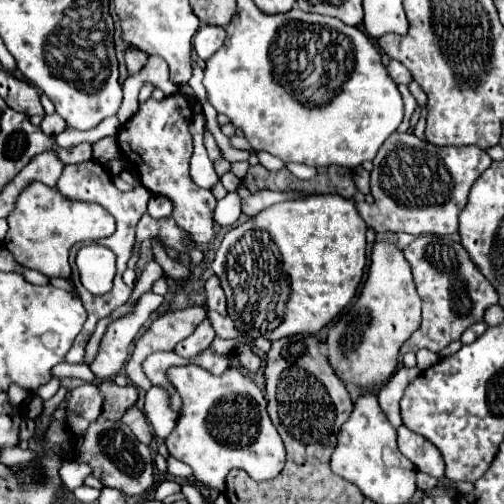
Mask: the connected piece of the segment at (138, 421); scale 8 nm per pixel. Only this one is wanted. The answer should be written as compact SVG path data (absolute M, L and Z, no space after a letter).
M129 407L127 413L123 415L123 423L127 423L127 425L131 427L131 431L135 433L135 437L137 437L141 443L149 445L149 441L153 439L153 431L151 431L149 421L147 421L147 417L145 417L143 411L139 411L137 407Z

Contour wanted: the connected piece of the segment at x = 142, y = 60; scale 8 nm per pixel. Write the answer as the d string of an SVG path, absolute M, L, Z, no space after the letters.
M129 45L129 47L127 47L127 51L125 51L125 65L127 65L129 75L137 73L137 71L147 63L147 57L149 57L147 53L143 53L141 49L137 49L137 47Z

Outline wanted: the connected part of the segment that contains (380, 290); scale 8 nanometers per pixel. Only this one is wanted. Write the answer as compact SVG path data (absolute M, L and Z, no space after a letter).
M377 241L373 245L367 281L353 305L353 313L355 315L343 315L335 327L329 329L329 361L347 383L357 387L383 385L397 369L401 345L421 325L421 299L415 291L409 263L403 251L391 241Z

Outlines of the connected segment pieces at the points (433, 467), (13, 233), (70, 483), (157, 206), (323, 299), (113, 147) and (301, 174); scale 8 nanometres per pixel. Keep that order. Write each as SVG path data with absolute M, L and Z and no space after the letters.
M401 425L397 429L397 443L399 443L399 451L417 465L419 471L433 475L437 479L441 479L445 475L445 463L443 457L439 453L439 449L429 443L425 437L413 433L411 429L407 429L405 425Z
M29 185L15 205L15 211L7 217L9 231L5 243L11 241L11 253L15 261L27 269L37 269L47 277L69 279L69 249L79 241L93 241L109 237L115 231L115 219L101 205L67 201L57 189L47 185Z
M65 461L59 469L59 477L63 481L63 485L73 491L77 487L83 485L83 479L91 473L91 467L89 465L83 465L79 461Z
M151 197L149 201L149 207L147 207L147 213L153 217L153 219L161 219L161 217L167 217L171 215L171 201L167 201L167 197Z
M311 195L307 199L295 199L295 201L285 201L285 203L277 203L265 211L261 211L259 215L247 219L243 225L237 225L235 229L231 229L223 241L221 247L215 251L213 257L213 271L221 281L221 287L225 291L227 297L227 313L229 317L235 321L235 327L239 331L251 333L251 337L265 337L269 341L281 339L281 337L289 337L289 335L315 335L319 333L323 327L327 327L347 305L351 302L357 293L357 287L361 283L363 277L363 269L367 263L367 253L365 253L365 231L367 225L361 219L361 215L357 213L353 201L343 199L341 195Z
M105 137L101 141L97 141L93 144L93 156L92 159L95 162L105 165L107 161L119 157L119 145L115 141L115 137Z
M287 163L287 169L297 177L297 179L311 179L317 175L315 167L309 165L299 165L299 163Z

